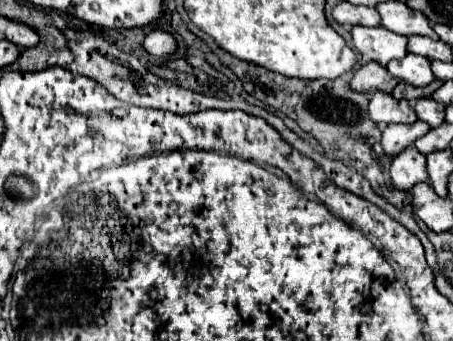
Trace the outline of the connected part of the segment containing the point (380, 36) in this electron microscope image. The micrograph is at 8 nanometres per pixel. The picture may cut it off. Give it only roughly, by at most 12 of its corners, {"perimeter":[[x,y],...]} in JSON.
{"perimeter":[[382,26],[352,28],[362,56],[386,66],[404,58],[406,36]]}

